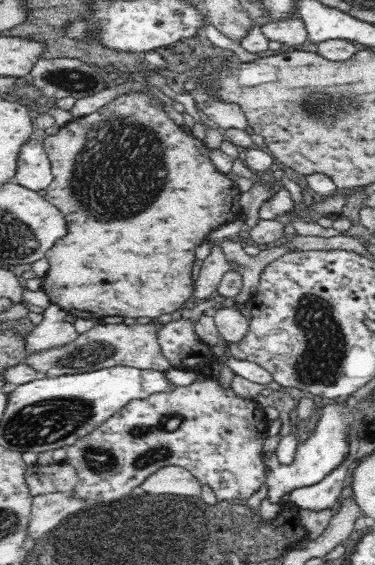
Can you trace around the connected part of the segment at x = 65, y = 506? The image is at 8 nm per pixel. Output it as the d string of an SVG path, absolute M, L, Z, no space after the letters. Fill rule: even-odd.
M64 493L36 496L36 498L33 498L31 506L27 538L33 538L36 541L46 533L54 530L71 515L91 505L91 502Z

